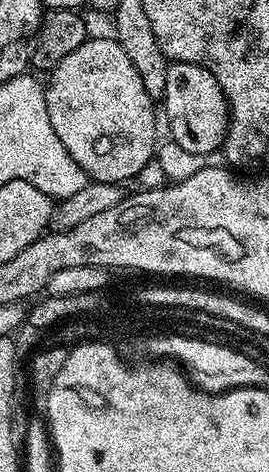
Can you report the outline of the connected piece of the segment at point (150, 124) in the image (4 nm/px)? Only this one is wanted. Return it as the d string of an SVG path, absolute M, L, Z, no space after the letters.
M89 37L87 42L78 44L78 48L74 48L74 52L70 52L70 56L66 56L58 65L51 67L49 78L46 78L44 87L44 95L46 96L46 112L50 115L50 125L54 127L54 132L58 135L58 140L62 140L66 152L70 152L70 156L74 156L74 160L78 165L88 173L89 179L94 182L114 182L117 184L128 184L128 181L135 179L144 169L148 162L153 161L156 150L156 114L158 118L158 110L154 107L154 100L150 96L150 92L146 92L146 87L142 84L142 79L138 76L138 72L126 56L126 52L122 52L122 48L116 43L115 37L96 38Z

